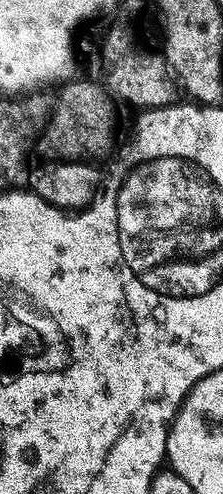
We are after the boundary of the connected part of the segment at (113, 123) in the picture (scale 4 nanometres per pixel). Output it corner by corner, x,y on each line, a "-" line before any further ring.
74,78
60,88
61,100
56,100
52,118
45,125
45,130
36,140
36,150
50,155
53,161
69,161
76,151
82,151
89,161
101,159
113,151
113,138
117,135
117,111
113,108
114,96
100,82
92,83
89,79

